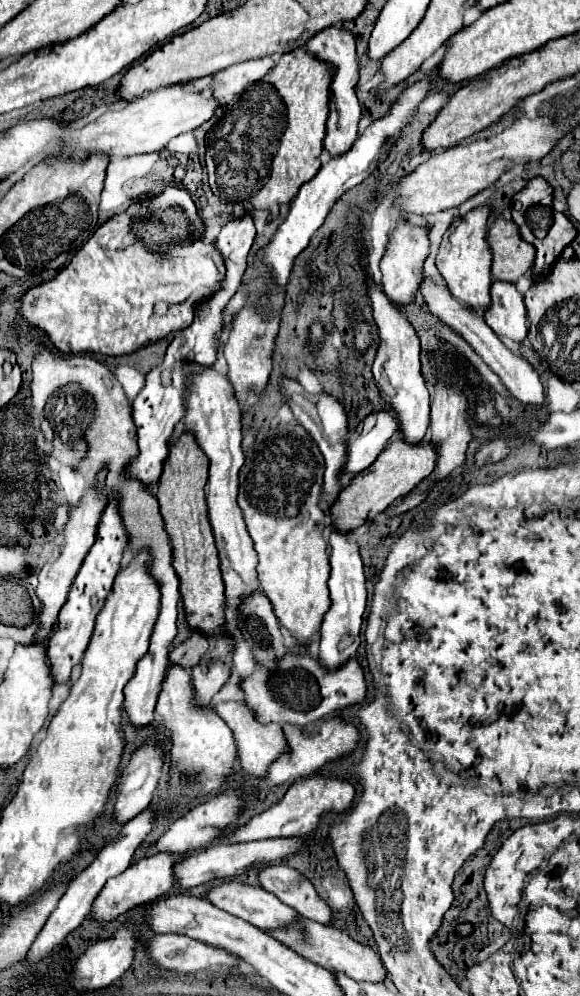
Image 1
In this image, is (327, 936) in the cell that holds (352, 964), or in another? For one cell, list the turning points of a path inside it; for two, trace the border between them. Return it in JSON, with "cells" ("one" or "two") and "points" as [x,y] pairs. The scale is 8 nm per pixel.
{"cells":"one","points":[[336,952]]}

